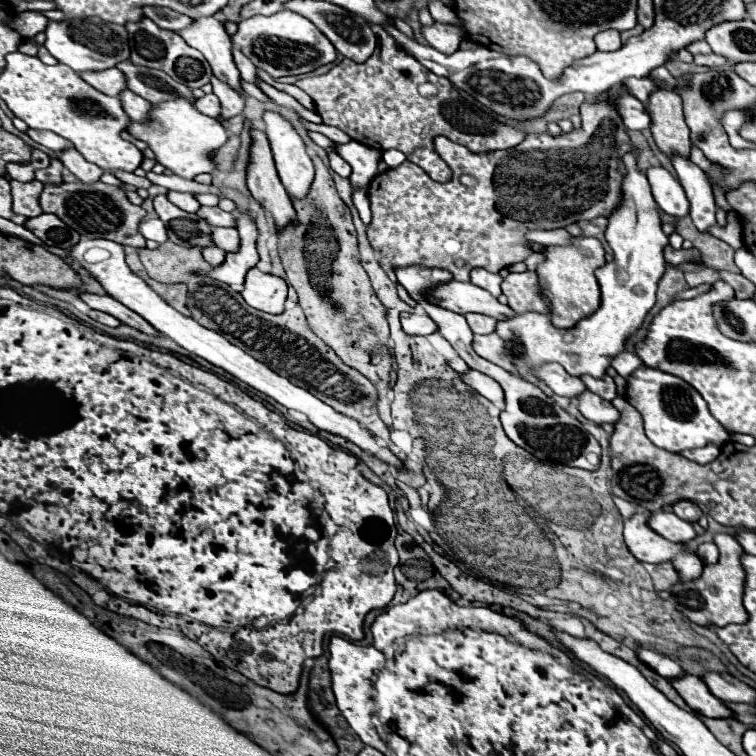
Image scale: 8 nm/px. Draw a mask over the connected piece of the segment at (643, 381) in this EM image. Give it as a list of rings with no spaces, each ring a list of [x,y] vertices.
[[[641,366],[627,378],[625,398],[643,416],[647,438],[651,438],[655,446],[667,452],[683,452],[707,444],[723,446],[729,440],[729,432],[719,424],[719,420],[715,420],[715,416],[711,416],[707,402],[699,396],[699,392],[669,372]]]

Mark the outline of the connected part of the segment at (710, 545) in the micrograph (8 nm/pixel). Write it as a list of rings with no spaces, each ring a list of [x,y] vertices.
[[[704,542],[697,548],[697,554],[706,564],[714,564],[719,559],[719,551],[714,542]]]

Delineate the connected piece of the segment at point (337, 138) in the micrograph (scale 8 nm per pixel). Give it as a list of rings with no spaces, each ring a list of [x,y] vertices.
[[[301,118],[301,122],[307,130],[322,133],[335,143],[348,143],[351,141],[351,138],[347,134],[341,134],[341,130],[336,127],[328,126],[325,124],[314,124],[303,118]]]

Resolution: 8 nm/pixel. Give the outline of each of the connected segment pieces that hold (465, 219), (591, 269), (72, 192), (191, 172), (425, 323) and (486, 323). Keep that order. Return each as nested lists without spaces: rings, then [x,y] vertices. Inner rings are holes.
[[[607,92],[595,96],[595,98],[587,98],[581,104],[581,130],[571,130],[569,134],[561,134],[561,136],[551,136],[551,134],[529,134],[521,144],[517,144],[511,150],[497,150],[497,152],[487,152],[487,154],[473,154],[469,152],[465,146],[455,144],[451,140],[447,140],[445,136],[437,136],[437,150],[441,154],[441,158],[447,162],[447,166],[453,170],[453,178],[445,184],[439,184],[435,180],[431,180],[427,176],[427,172],[423,172],[423,168],[419,168],[417,164],[411,164],[409,160],[405,160],[401,166],[391,168],[379,176],[373,178],[371,186],[369,186],[369,196],[371,196],[371,212],[373,212],[373,220],[367,226],[367,238],[373,246],[373,250],[377,254],[381,254],[381,268],[391,276],[391,280],[395,282],[395,268],[403,268],[407,264],[423,264],[425,268],[447,268],[455,280],[459,282],[469,282],[469,274],[473,268],[485,268],[485,270],[503,270],[505,266],[511,266],[515,262],[523,262],[531,252],[529,252],[529,240],[525,238],[525,234],[529,230],[553,230],[553,228],[563,228],[569,224],[575,224],[579,220],[593,220],[599,216],[609,216],[615,208],[619,208],[621,204],[621,182],[625,176],[625,168],[623,168],[623,156],[627,152],[633,152],[633,144],[627,136],[627,130],[623,128],[621,116],[619,112],[615,112],[615,104],[611,104],[611,100],[607,100]]]
[[[575,238],[571,246],[547,246],[547,260],[537,266],[539,284],[545,296],[551,300],[551,322],[557,328],[571,328],[583,316],[591,316],[595,308],[599,308],[599,282],[595,278],[595,270],[607,264],[605,248],[597,238]],[[573,304],[575,308],[571,308]]]
[[[73,182],[73,184],[45,184],[45,190],[39,198],[43,212],[57,214],[69,228],[77,230],[85,238],[107,238],[115,240],[125,246],[145,246],[143,236],[139,236],[139,224],[145,216],[143,206],[135,206],[129,202],[127,194],[119,186],[109,186],[103,182],[95,184],[83,184],[83,182]]]
[[[187,98],[155,104],[151,110],[151,120],[147,124],[129,122],[127,130],[135,138],[149,144],[159,164],[185,180],[193,180],[201,172],[213,172],[215,166],[209,156],[227,142],[227,130],[223,128],[223,124],[217,118],[201,114]]]
[[[403,312],[403,316],[401,316],[401,328],[407,334],[427,336],[427,334],[433,334],[437,330],[437,324],[427,314],[421,316],[421,314],[407,314],[407,312]]]
[[[465,314],[465,318],[469,322],[469,328],[475,334],[491,334],[491,332],[495,332],[497,320],[491,318],[491,316],[485,316],[485,314]]]

